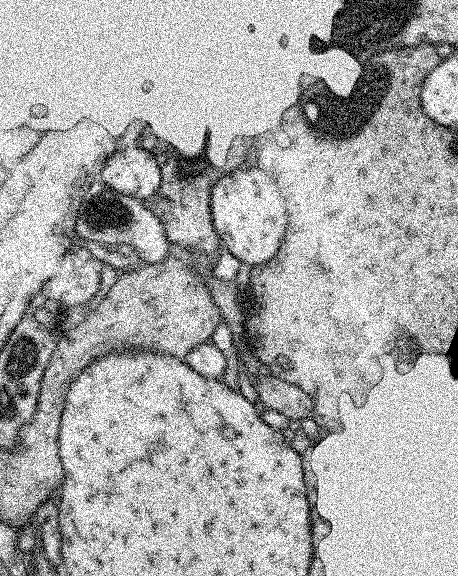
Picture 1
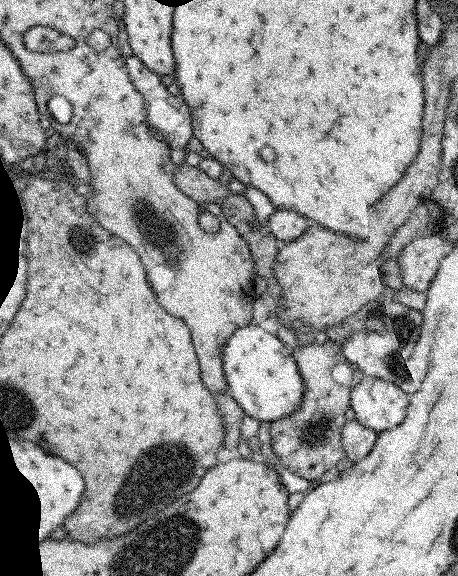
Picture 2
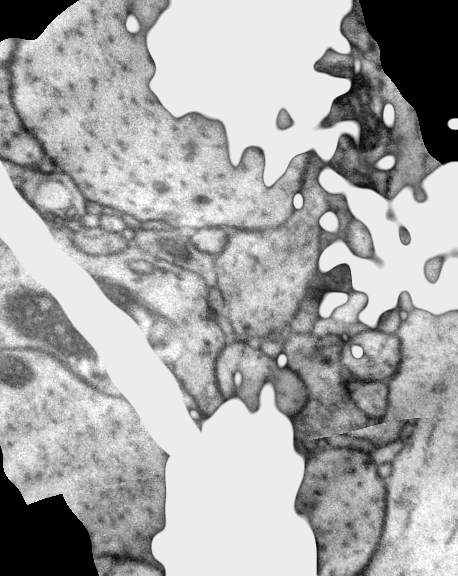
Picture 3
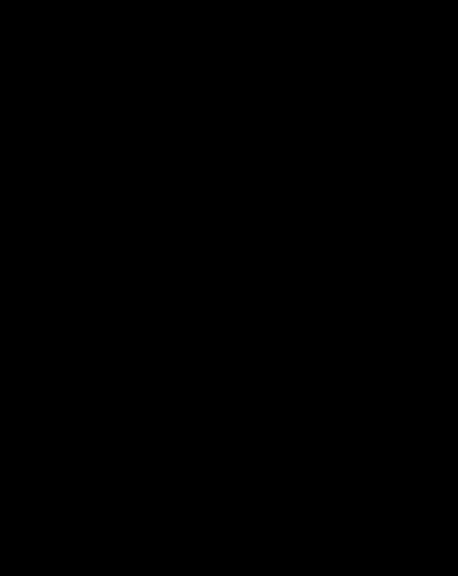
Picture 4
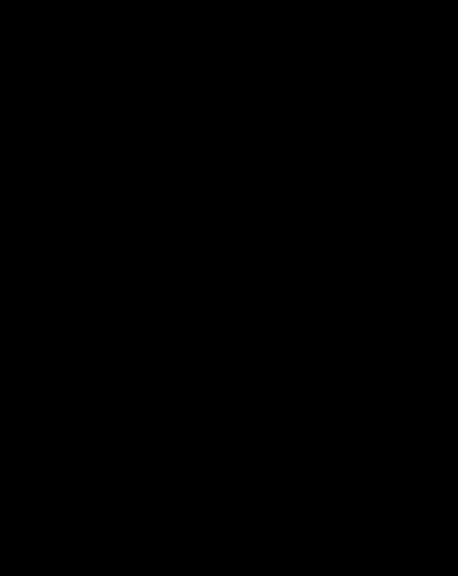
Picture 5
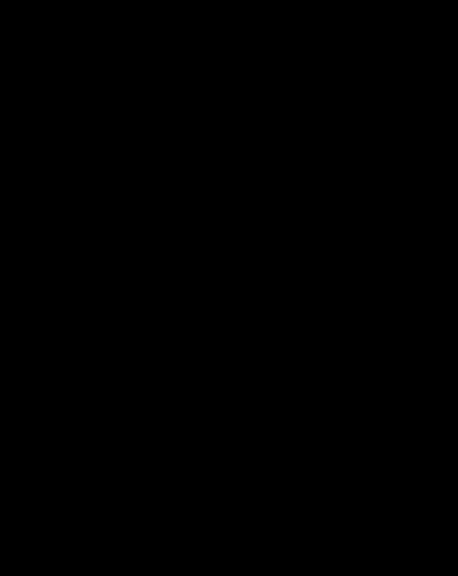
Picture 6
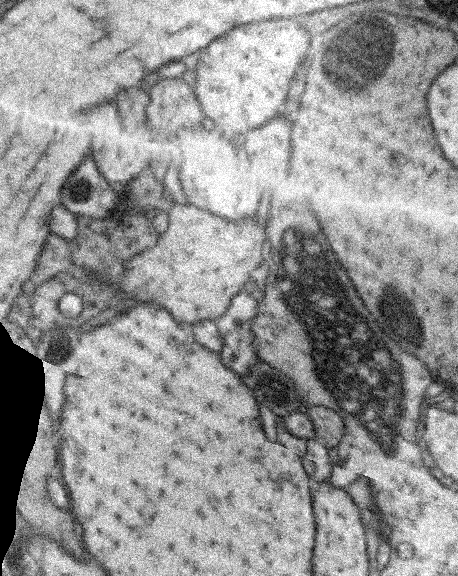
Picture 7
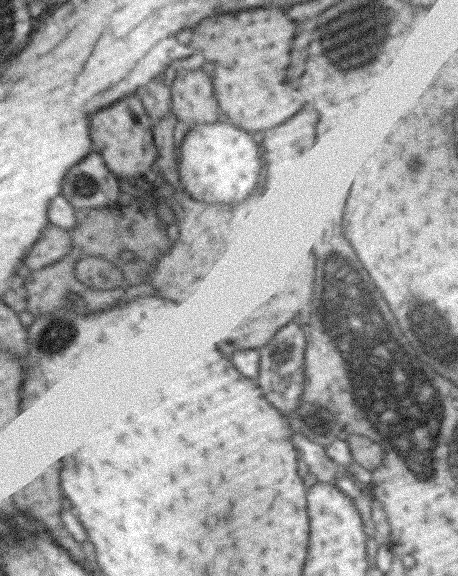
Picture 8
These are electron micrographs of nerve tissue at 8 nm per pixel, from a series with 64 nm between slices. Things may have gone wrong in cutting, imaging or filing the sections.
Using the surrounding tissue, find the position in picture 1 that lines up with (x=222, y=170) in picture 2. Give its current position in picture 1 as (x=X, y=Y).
(x=269, y=417)

